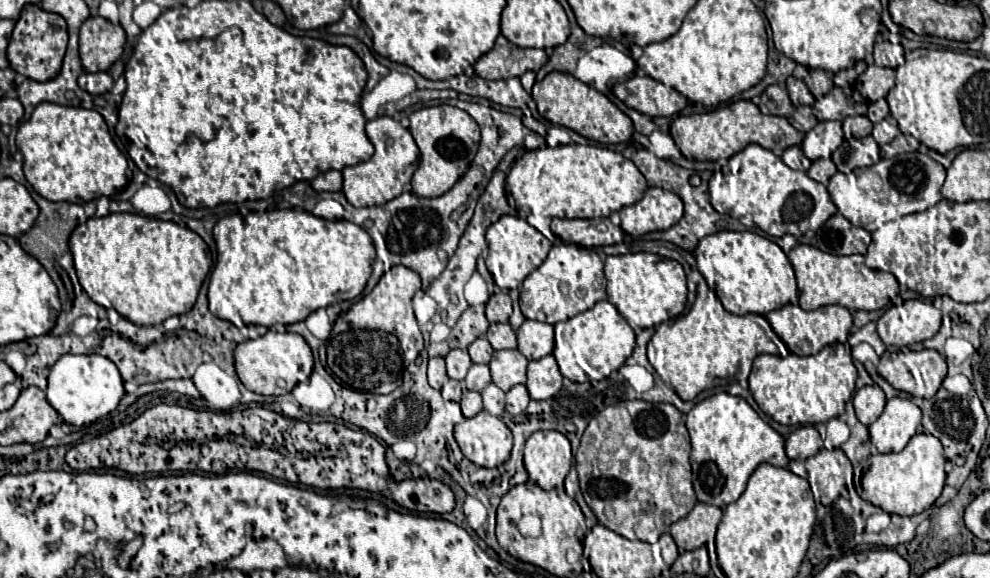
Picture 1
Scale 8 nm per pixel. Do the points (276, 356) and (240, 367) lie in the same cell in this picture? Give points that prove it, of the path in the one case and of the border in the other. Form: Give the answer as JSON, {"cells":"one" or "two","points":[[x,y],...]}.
{"cells":"one","points":[[259,364]]}

